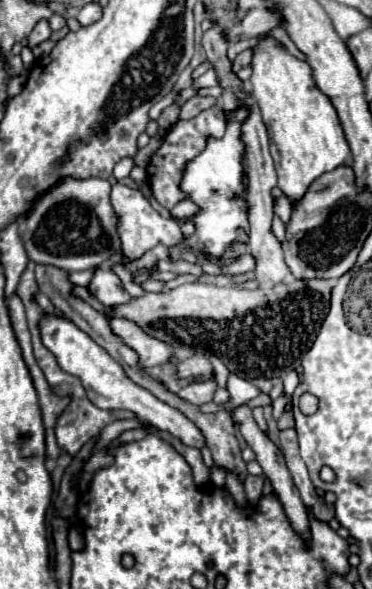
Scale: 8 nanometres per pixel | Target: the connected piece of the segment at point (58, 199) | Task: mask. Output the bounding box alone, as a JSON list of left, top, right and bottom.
[20,178,120,272]

